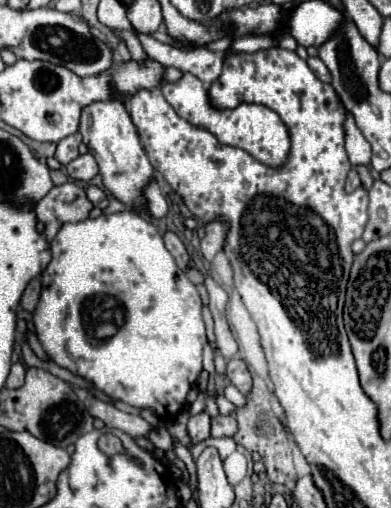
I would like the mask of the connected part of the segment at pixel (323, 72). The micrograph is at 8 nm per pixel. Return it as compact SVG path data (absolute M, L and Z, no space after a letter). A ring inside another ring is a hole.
M308 58L308 66L312 68L312 72L322 80L322 82L330 82L330 72L324 66L324 62L320 58Z

